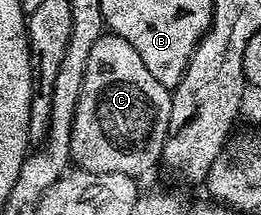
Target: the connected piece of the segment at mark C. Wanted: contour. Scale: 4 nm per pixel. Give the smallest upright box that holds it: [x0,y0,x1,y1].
[70,32,172,176]

